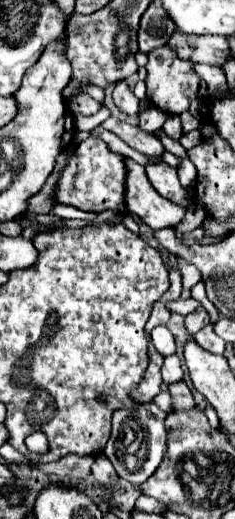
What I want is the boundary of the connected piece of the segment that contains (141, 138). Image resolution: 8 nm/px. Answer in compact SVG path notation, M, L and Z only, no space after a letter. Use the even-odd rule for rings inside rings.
M110 116L106 122L102 122L102 128L114 132L130 148L134 148L134 150L138 150L138 152L142 152L146 156L162 156L162 152L164 152L164 146L156 136L146 134L138 126L130 126L128 122L120 122L120 120Z

